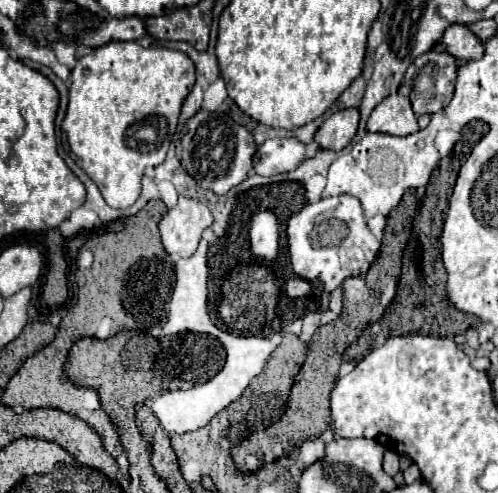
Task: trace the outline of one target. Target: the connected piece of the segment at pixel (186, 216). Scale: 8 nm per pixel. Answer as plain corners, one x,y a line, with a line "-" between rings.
180,196
178,204
160,220
160,234
164,250
170,256
188,258
196,252
202,232
212,226
214,218
206,204
198,198

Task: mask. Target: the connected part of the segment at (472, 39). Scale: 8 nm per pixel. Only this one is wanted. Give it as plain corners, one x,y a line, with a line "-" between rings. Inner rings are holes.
464,24
448,26
444,30
442,44
444,50
456,60
474,60
482,54
482,42

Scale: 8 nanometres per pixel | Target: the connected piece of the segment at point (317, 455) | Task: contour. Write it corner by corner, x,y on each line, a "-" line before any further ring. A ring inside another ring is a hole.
310,438
302,444
296,466
298,466
298,470
304,470
304,466
310,466
312,462
320,460
322,456
324,456
324,444
318,438

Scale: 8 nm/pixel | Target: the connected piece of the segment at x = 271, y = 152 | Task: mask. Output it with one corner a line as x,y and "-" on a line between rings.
296,138
266,140
254,158
254,172
260,176
272,176
294,170
304,160
304,144

